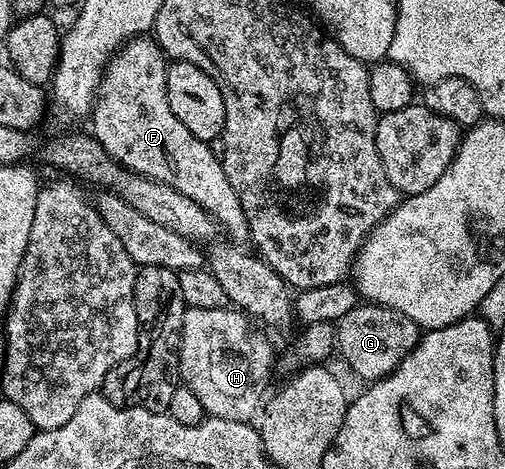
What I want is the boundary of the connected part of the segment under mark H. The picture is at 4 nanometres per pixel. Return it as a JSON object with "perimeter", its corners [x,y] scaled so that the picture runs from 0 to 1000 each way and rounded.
{"perimeter":[[[467,655],[368,657],[358,699],[356,810],[386,838],[412,887],[491,900],[511,887],[535,836],[533,810],[541,804],[541,787],[545,795],[541,736],[515,706]]]}

